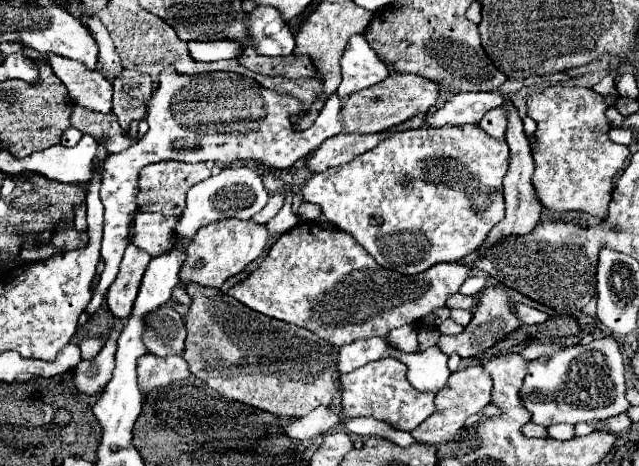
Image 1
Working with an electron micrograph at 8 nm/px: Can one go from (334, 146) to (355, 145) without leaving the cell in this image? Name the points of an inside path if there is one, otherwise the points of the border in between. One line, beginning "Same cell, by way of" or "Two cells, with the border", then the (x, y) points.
Same cell, by way of (345, 144)

